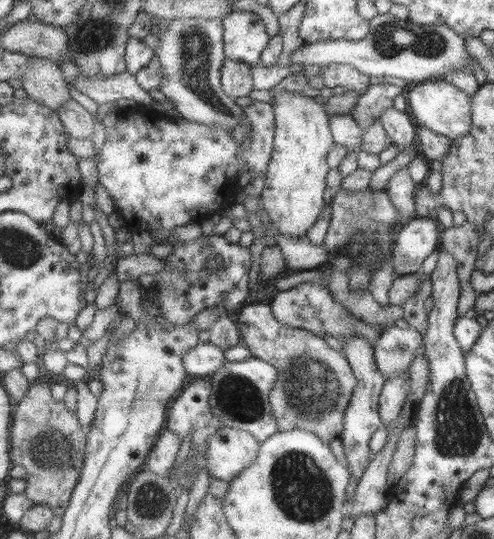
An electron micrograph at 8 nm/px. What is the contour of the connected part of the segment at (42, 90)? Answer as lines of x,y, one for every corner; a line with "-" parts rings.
32,55
33,64
23,78
23,89
30,99
58,112
72,99
68,81
58,62

